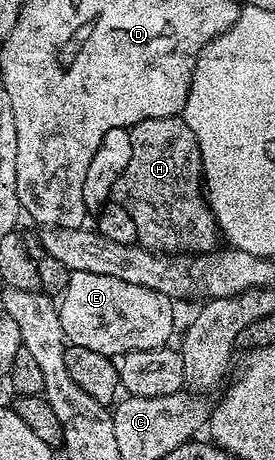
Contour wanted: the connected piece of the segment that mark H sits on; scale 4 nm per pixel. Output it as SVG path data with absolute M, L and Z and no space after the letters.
M184 117L156 118L143 120L130 130L131 160L127 168L115 180L112 201L119 204L135 220L137 242L146 250L168 256L205 256L209 249L219 242L219 227L213 219L213 209L209 207L203 189L203 171L199 140L191 128L187 128Z

